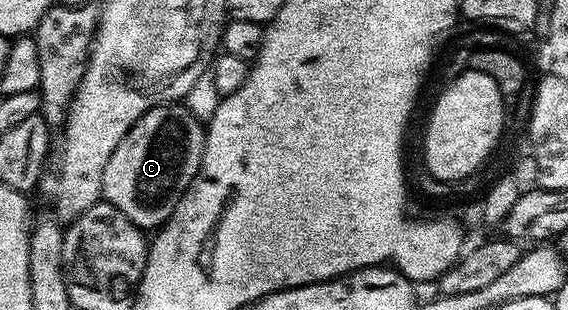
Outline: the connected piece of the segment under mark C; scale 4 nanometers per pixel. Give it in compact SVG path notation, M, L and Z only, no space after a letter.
M167 103L152 107L142 116L120 139L116 151L108 159L108 167L102 172L102 197L115 205L126 218L143 231L154 231L165 225L172 211L176 211L176 203L184 195L184 191L197 175L198 168L204 155L206 130L203 122L188 111L185 104Z

